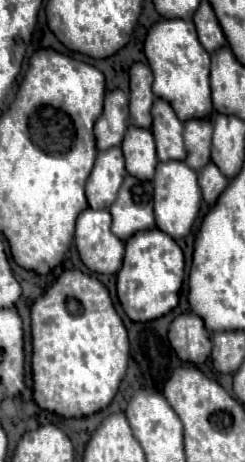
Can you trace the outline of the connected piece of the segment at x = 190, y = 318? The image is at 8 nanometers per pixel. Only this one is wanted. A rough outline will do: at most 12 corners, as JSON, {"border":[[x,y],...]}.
{"border":[[197,314],[169,326],[169,344],[189,364],[209,358],[211,336]]}

